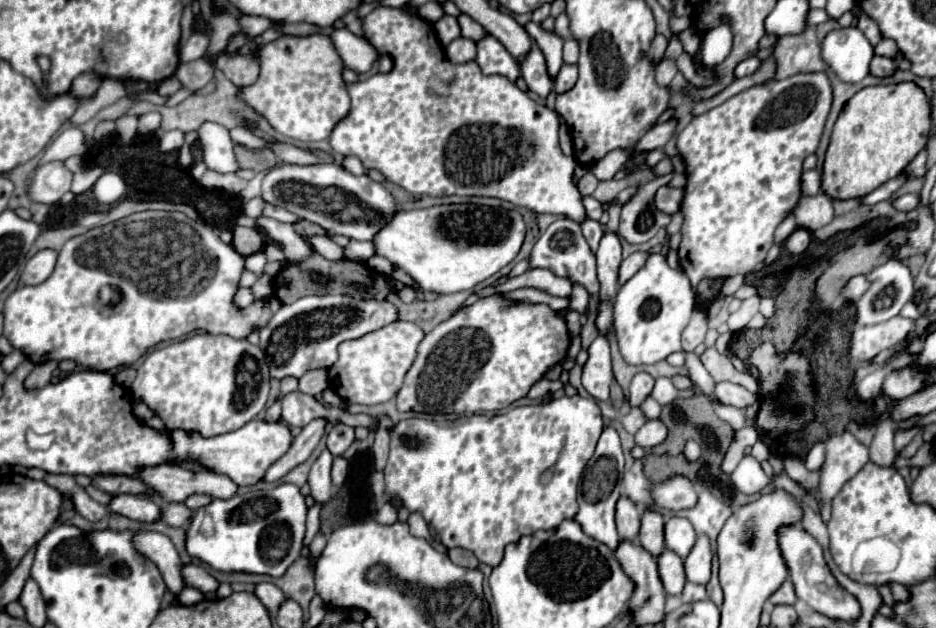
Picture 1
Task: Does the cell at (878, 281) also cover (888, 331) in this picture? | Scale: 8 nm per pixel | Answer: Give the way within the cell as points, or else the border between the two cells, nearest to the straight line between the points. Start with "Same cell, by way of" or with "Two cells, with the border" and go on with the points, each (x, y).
Two cells, with the border (854, 326), (872, 326), (875, 324), (887, 322), (887, 320), (890, 320), (891, 318), (900, 315)

